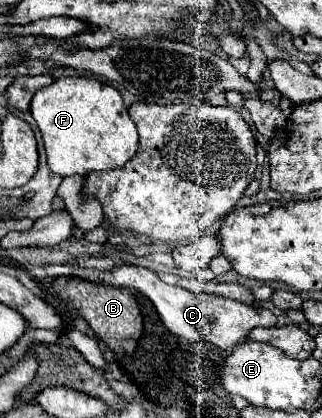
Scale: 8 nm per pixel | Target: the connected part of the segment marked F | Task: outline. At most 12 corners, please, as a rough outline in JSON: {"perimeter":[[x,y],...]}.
{"perimeter":[[58,78],[30,104],[58,176],[124,166],[138,132],[120,92]]}

